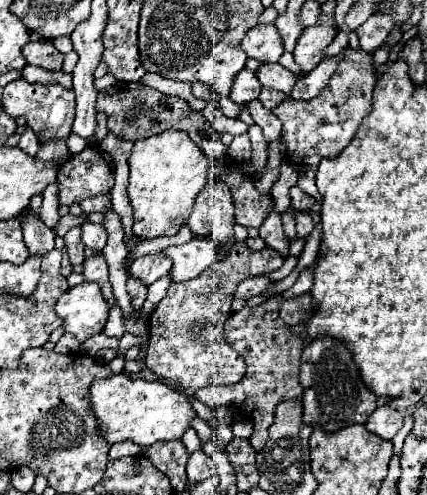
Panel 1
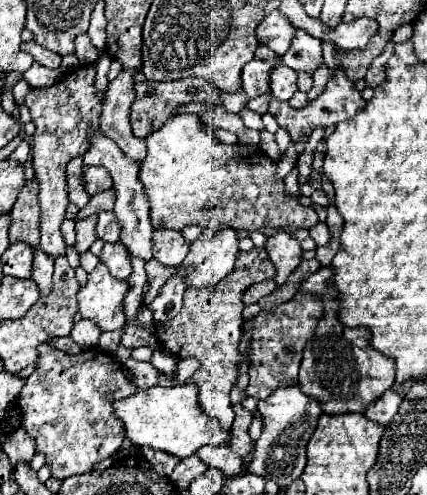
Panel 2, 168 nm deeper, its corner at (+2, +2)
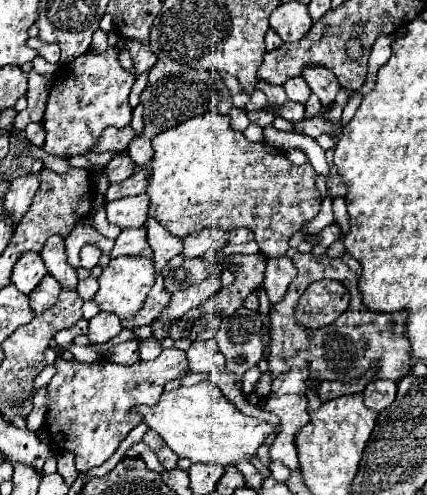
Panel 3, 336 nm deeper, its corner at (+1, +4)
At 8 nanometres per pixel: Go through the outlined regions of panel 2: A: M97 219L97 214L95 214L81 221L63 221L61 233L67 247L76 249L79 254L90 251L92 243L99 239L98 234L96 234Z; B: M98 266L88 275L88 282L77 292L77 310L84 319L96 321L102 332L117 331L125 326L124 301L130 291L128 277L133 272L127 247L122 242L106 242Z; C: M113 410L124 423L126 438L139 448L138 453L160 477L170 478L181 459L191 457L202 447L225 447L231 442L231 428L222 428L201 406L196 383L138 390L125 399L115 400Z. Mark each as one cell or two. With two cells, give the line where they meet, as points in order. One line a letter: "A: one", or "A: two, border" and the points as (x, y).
A: two, border (75, 221), (75, 242), (73, 248)
B: two, border (101, 262), (113, 276), (126, 280)
C: two, border (139, 448), (147, 445), (173, 454), (180, 459)

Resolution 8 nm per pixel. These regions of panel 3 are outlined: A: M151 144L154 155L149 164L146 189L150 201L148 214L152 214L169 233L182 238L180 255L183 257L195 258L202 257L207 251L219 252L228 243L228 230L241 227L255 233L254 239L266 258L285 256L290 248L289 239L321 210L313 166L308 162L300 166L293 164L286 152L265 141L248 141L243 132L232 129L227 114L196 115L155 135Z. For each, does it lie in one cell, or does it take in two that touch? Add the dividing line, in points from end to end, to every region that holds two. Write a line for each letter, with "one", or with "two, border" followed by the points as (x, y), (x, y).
A: two, border (227, 231), (220, 227), (208, 226), (189, 232), (182, 238)

